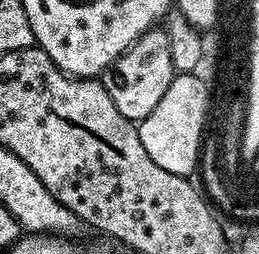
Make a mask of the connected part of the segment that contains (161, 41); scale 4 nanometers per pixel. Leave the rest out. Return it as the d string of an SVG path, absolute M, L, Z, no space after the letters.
M154 26L146 34L138 37L129 48L125 50L110 71L103 77L102 83L118 106L121 114L126 114L134 122L139 122L158 106L162 94L166 94L166 86L170 86L173 76L177 75L174 61L171 57L170 38L163 27Z

